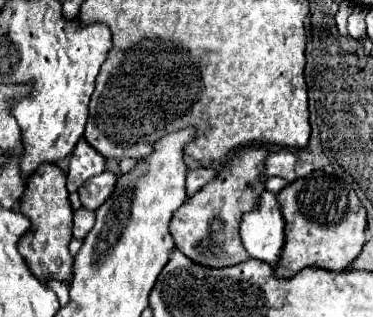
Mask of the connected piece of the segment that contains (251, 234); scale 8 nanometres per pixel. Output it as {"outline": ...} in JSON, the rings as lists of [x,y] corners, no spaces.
{"outline":[[[264,192],[258,208],[242,216],[240,234],[252,258],[278,264],[284,248],[284,218],[276,194]]]}

